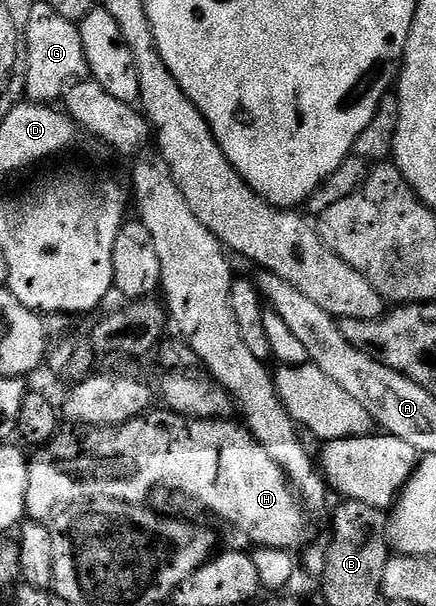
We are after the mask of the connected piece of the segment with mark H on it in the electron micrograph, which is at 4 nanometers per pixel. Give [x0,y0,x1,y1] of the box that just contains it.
[26,412,308,552]

